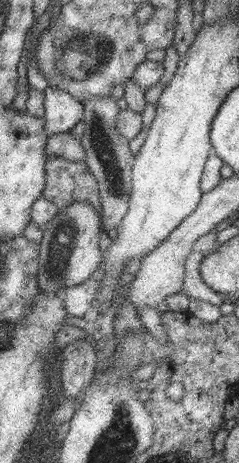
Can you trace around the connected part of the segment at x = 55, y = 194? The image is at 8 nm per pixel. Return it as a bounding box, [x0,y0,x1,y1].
[41,157,101,216]

